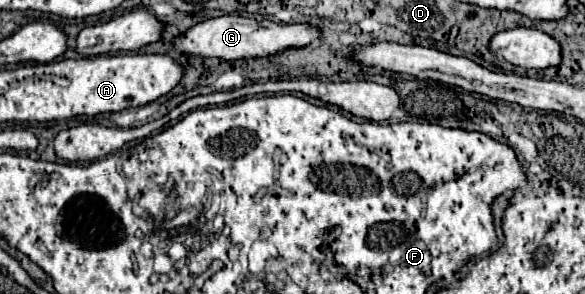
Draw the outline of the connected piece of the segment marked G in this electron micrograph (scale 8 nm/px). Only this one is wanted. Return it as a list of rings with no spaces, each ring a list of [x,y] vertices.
[[[220,16],[196,24],[184,36],[174,40],[174,46],[192,56],[208,56],[222,60],[240,60],[240,58],[266,58],[274,56],[286,48],[306,48],[314,42],[320,42],[322,30],[314,24],[276,24],[272,20],[254,20],[244,16]]]

